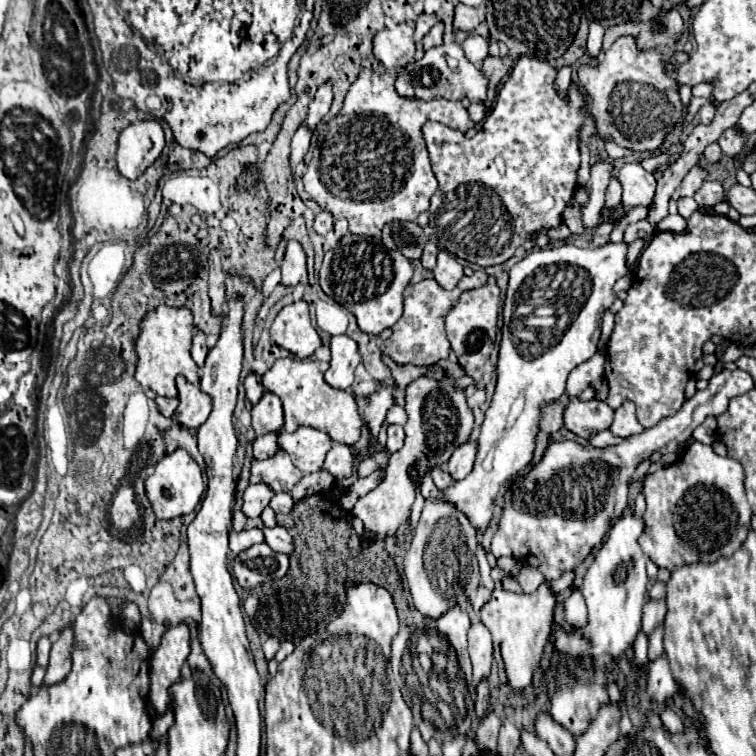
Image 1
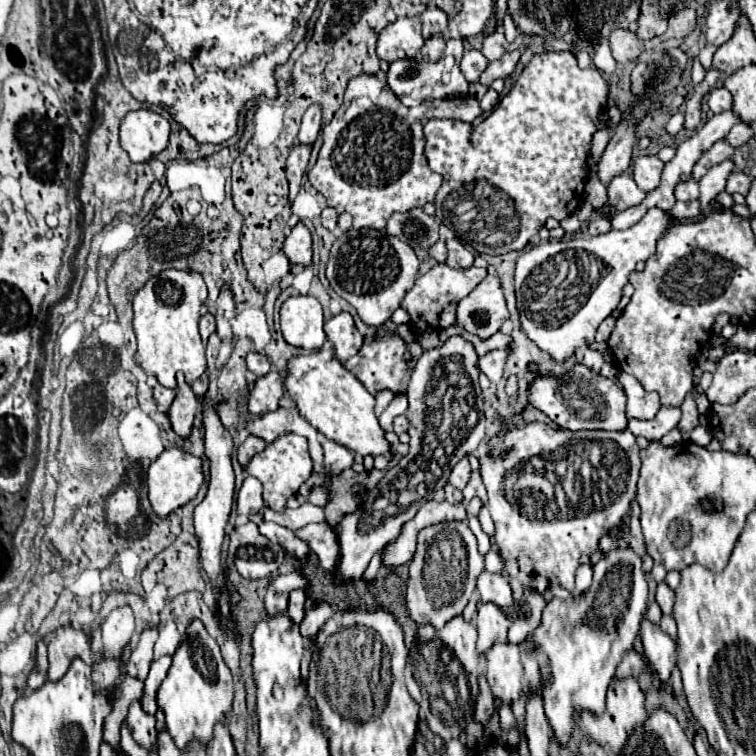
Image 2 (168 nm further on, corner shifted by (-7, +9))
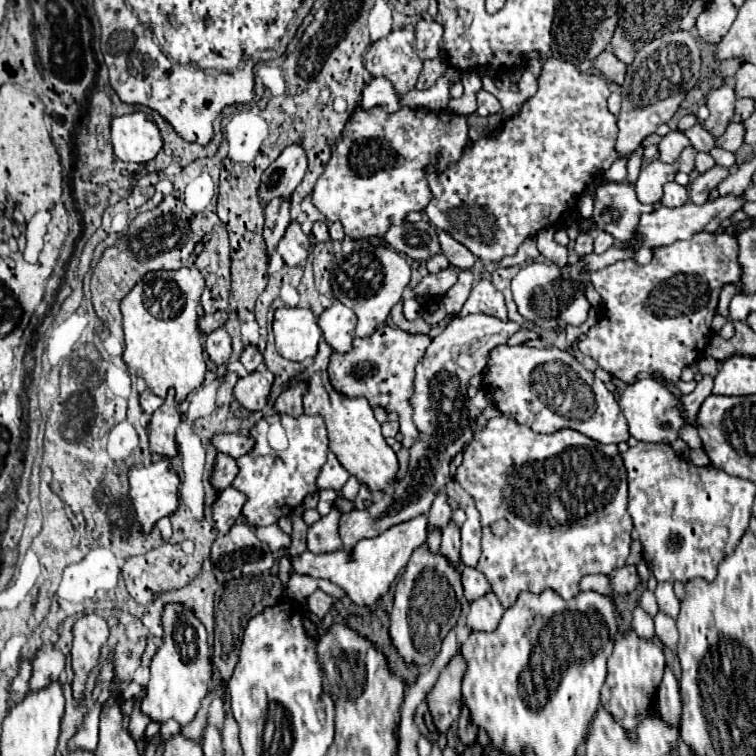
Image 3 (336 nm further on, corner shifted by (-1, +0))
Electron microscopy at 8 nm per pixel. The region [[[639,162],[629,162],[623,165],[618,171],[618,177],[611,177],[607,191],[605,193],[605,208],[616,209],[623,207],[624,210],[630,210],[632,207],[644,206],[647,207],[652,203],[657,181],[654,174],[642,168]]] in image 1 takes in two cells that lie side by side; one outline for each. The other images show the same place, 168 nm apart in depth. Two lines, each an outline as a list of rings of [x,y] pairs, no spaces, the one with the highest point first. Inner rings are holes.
[[[629,162],[618,171],[618,181],[623,189],[621,206],[624,210],[632,207],[647,207],[652,203],[657,181],[654,174],[642,168],[639,162]]]
[[[611,177],[607,191],[605,193],[605,208],[606,209],[616,209],[621,206],[621,197],[622,197],[623,189],[621,187],[620,181],[618,181],[617,177]]]

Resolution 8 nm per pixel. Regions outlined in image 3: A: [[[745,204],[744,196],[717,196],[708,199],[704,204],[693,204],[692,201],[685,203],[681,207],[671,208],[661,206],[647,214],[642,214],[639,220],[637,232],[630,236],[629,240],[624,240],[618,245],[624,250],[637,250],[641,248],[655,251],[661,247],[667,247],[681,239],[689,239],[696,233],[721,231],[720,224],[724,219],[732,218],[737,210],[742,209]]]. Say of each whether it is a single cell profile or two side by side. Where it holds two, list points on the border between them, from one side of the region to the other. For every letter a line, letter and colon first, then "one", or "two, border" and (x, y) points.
A: one

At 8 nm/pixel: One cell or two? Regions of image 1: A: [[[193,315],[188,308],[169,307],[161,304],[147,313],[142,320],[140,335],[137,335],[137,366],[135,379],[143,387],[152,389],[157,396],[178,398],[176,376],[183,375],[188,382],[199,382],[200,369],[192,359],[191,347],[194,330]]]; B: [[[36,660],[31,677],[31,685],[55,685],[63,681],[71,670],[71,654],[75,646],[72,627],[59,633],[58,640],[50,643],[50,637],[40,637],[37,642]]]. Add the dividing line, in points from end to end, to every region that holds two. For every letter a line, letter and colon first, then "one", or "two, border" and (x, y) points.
A: one
B: two, border (53, 644), (49, 650), (48, 664), (42, 679), (43, 684)

